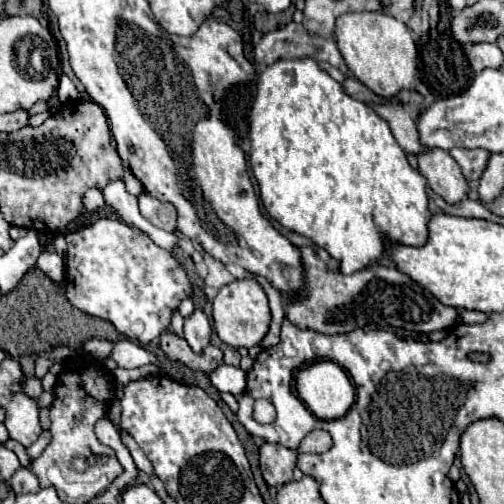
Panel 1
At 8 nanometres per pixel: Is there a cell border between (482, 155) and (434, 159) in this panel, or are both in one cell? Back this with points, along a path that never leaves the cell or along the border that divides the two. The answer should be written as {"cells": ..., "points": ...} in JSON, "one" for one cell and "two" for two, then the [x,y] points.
{"cells":"two","points":[[449,151],[449,154],[453,156],[461,167],[463,176],[465,176],[469,183]]}

